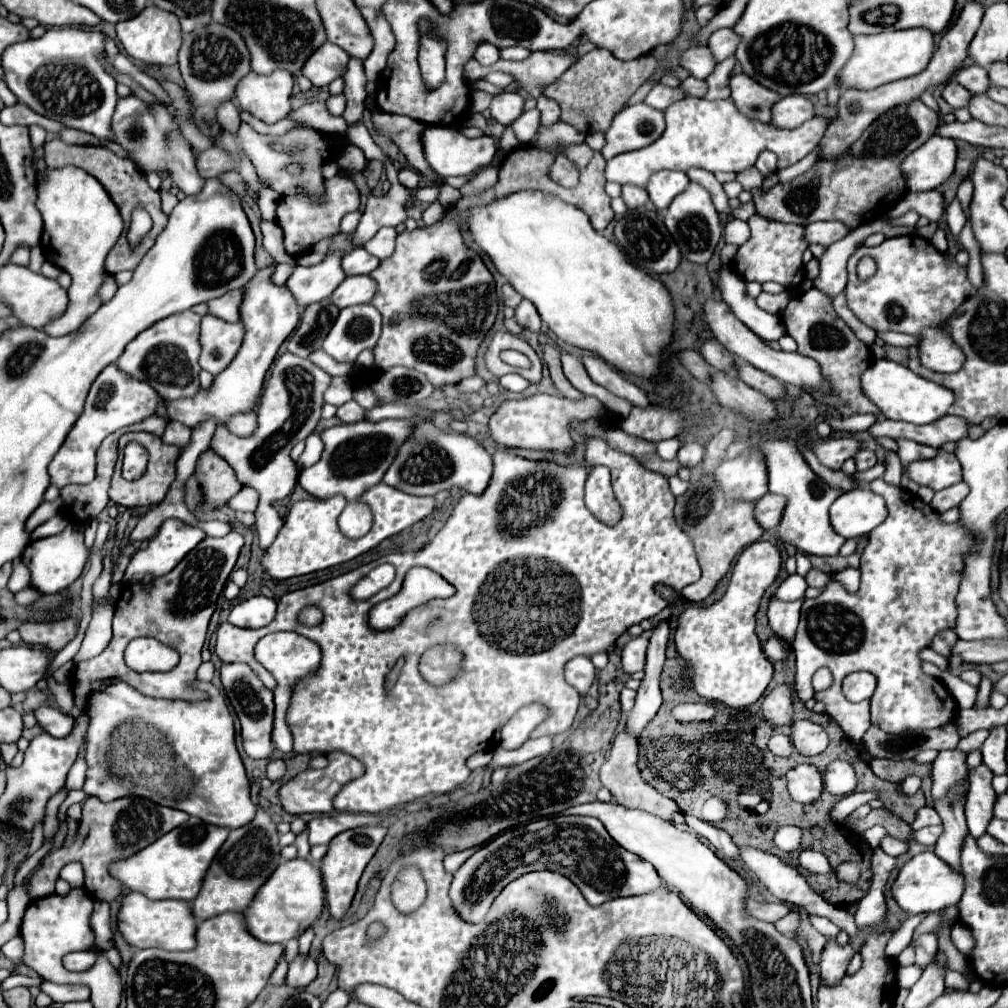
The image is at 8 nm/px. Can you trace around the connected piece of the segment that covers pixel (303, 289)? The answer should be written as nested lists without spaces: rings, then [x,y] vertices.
[[[334,251],[314,267],[294,265],[294,271],[286,281],[286,287],[294,293],[300,307],[308,307],[334,293],[334,289],[346,279],[340,261],[342,253]]]

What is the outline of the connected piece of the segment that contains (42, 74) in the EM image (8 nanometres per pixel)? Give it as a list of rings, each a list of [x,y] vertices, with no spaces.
[[[74,27],[64,29],[48,29],[38,39],[28,39],[22,43],[8,45],[2,55],[2,67],[4,67],[4,81],[8,89],[16,95],[18,101],[28,105],[32,111],[58,119],[66,127],[80,129],[86,133],[92,133],[94,137],[102,141],[114,141],[114,133],[110,129],[110,119],[116,107],[116,81],[112,75],[108,75],[98,61],[98,55],[104,51],[106,35],[102,31],[82,31]]]

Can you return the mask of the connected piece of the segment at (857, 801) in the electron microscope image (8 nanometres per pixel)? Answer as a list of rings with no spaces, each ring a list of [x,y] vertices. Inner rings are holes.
[[[856,792],[842,797],[834,807],[832,807],[832,819],[834,821],[842,821],[846,815],[850,815],[856,807],[870,803],[870,801],[878,799],[878,793],[870,792]]]

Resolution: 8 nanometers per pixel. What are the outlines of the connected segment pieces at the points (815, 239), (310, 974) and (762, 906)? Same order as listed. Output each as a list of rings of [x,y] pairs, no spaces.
[[[820,221],[820,223],[810,223],[804,229],[804,239],[806,243],[818,243],[818,245],[832,245],[834,241],[840,241],[842,237],[846,237],[850,233],[850,229],[842,227],[842,223],[834,223],[834,221]]]
[[[298,955],[288,969],[288,979],[286,985],[294,989],[304,989],[316,979],[316,963],[310,957]]]
[[[752,897],[746,899],[746,907],[748,907],[748,913],[754,915],[756,919],[770,921],[770,923],[774,923],[780,917],[784,917],[790,911],[790,907],[784,905],[784,903],[758,903]]]

